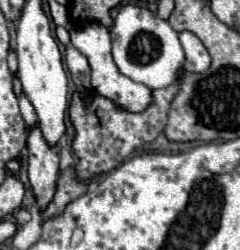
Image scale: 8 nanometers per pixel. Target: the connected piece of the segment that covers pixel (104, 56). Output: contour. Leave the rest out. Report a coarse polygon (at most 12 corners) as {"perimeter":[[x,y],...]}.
{"perimeter":[[103,24],[71,32],[91,66],[91,86],[129,112],[151,104],[151,90],[129,80],[111,58]]}

